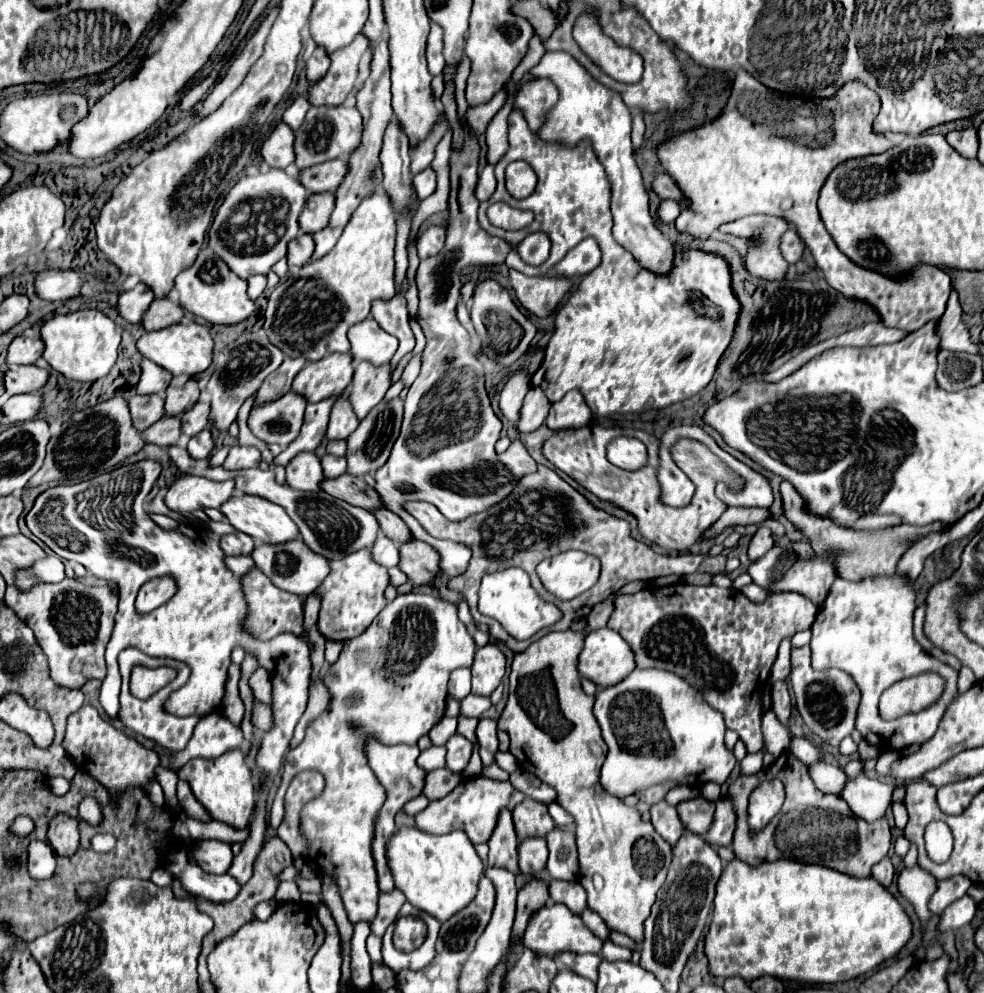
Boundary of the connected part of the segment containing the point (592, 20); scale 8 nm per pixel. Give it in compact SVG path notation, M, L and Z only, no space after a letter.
M585 10L577 18L573 38L611 78L625 83L635 83L641 79L644 70L641 56L629 48L617 46L611 38L607 38L591 10Z

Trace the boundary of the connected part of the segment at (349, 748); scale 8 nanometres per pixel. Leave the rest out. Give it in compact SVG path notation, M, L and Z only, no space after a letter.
M415 592L399 594L393 602L389 602L379 612L379 616L373 620L373 624L369 624L369 628L361 636L353 640L345 640L339 660L323 676L323 682L331 692L329 708L307 728L303 742L297 748L291 748L285 756L283 780L271 806L269 824L273 828L281 824L285 790L295 774L303 770L319 770L325 776L327 786L325 786L323 796L311 800L301 812L301 832L309 840L311 854L319 860L327 858L327 870L317 870L317 872L327 872L337 878L343 904L353 924L361 920L373 922L373 916L377 914L379 888L377 888L377 872L375 872L371 842L375 836L373 824L375 824L377 812L381 810L381 804L385 802L385 788L381 786L377 776L371 772L367 758L361 750L363 738L373 734L387 745L401 742L409 746L417 744L419 738L425 736L443 718L449 674L455 668L471 666L473 654L475 654L475 642L471 634L467 632L465 624L457 618L457 608L453 604L445 600L437 600L427 594L415 594Z

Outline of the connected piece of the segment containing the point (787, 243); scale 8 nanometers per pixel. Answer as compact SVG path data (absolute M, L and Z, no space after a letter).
M789 228L783 236L781 236L781 244L779 244L781 256L789 262L789 264L797 264L803 256L803 244L801 238L797 236L797 232L793 228Z

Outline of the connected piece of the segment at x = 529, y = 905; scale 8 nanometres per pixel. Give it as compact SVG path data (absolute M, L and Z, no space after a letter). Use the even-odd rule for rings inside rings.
M533 880L519 890L517 916L513 924L513 936L517 936L517 940L521 940L521 934L529 924L529 916L533 916L533 912L537 912L543 906L543 902L547 902L547 898L549 898L547 884L541 880Z

